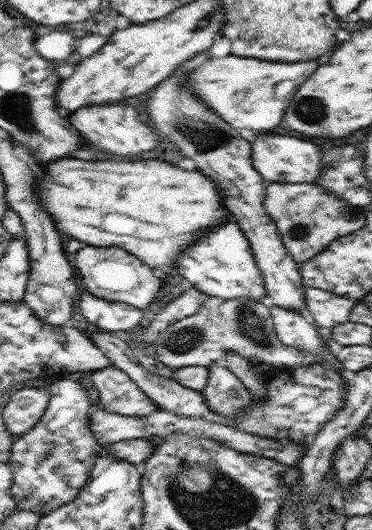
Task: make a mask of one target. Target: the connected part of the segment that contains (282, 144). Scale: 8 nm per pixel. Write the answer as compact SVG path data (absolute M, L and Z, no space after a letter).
M261 132L251 144L252 164L265 183L316 183L320 176L323 149L308 139Z

